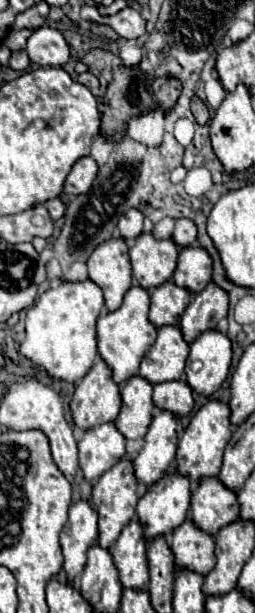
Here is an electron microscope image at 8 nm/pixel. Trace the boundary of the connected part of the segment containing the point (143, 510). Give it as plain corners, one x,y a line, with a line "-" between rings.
178,470
166,472
138,500
138,518
142,520
142,524
146,524
144,536
154,538
154,536
172,532
174,528
178,528
178,524
182,524
182,520
186,520
188,508
190,508
190,480
188,480
188,476
180,474

